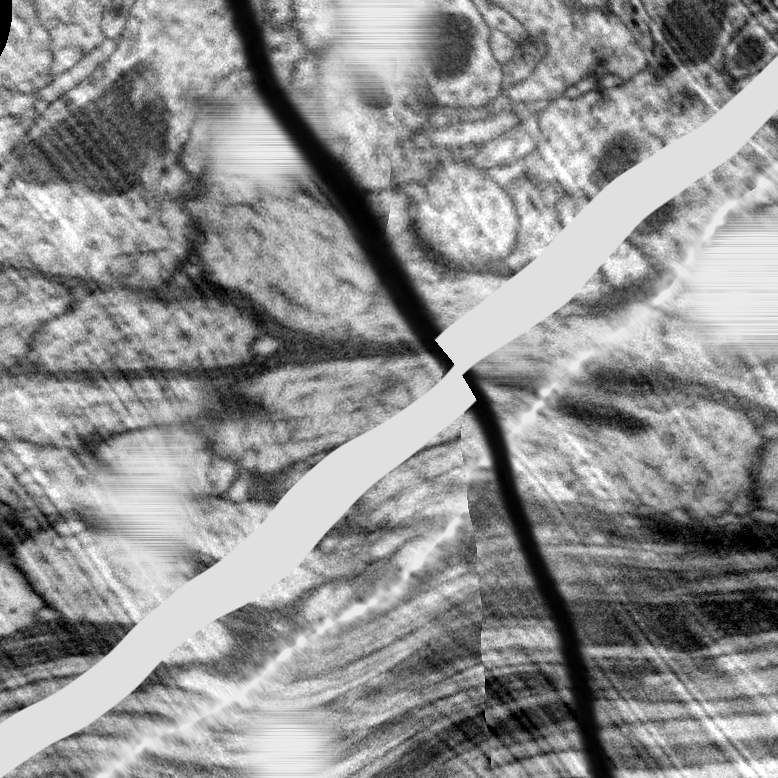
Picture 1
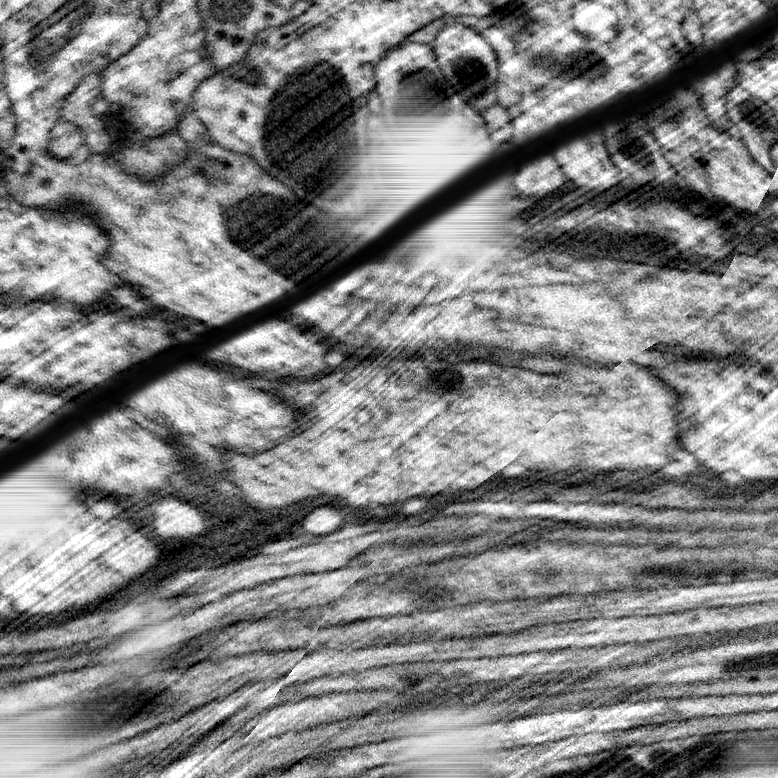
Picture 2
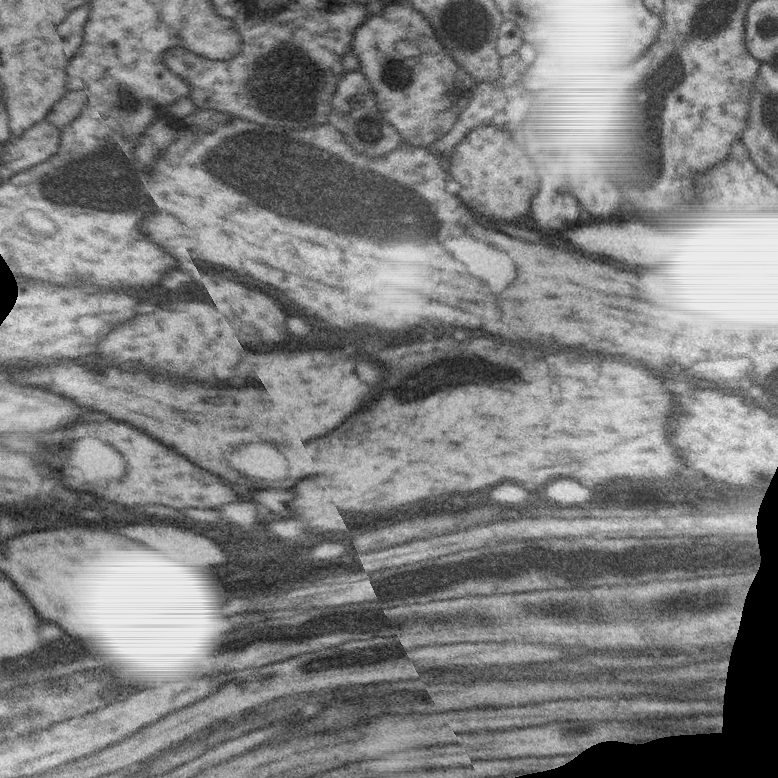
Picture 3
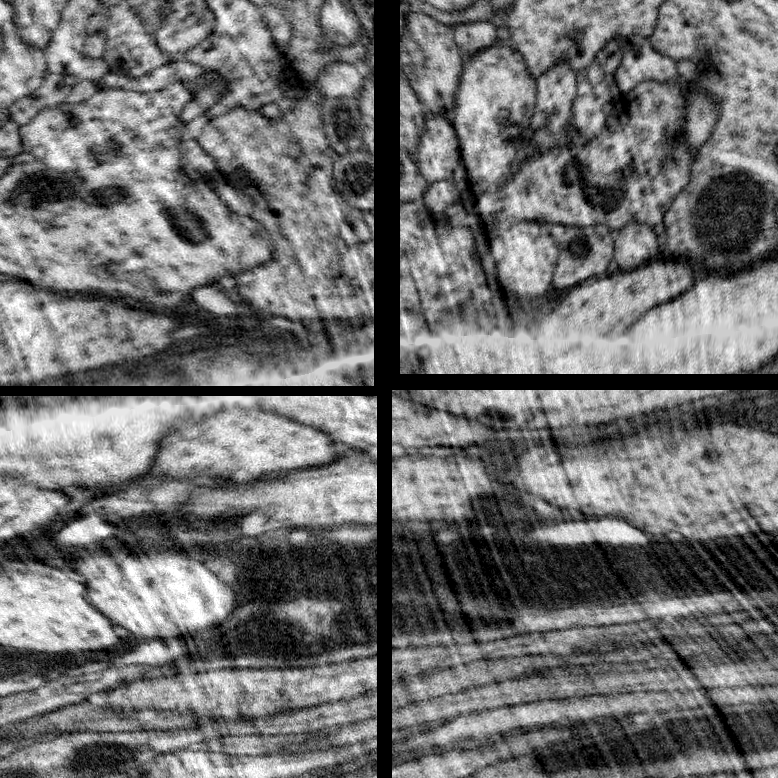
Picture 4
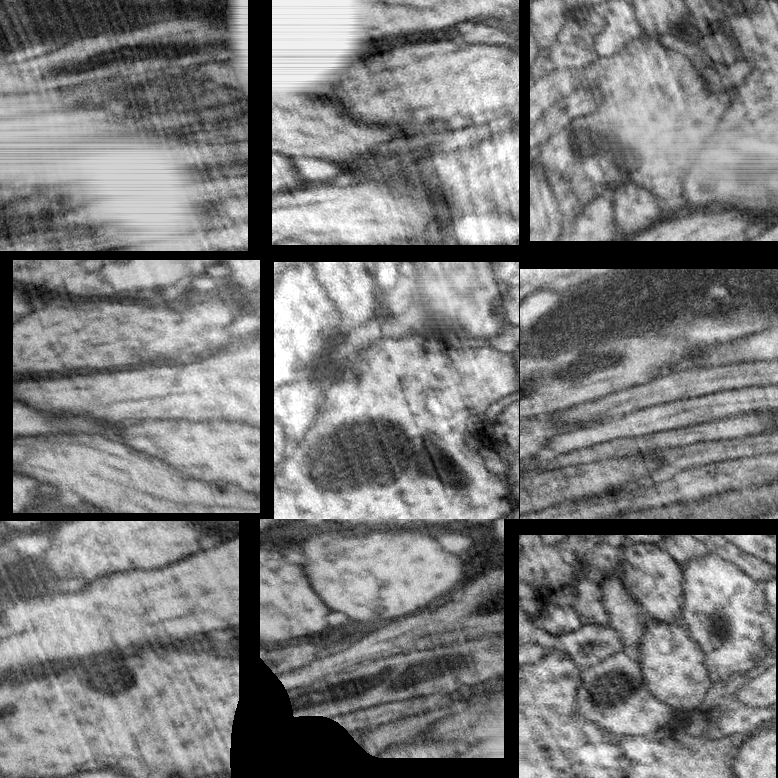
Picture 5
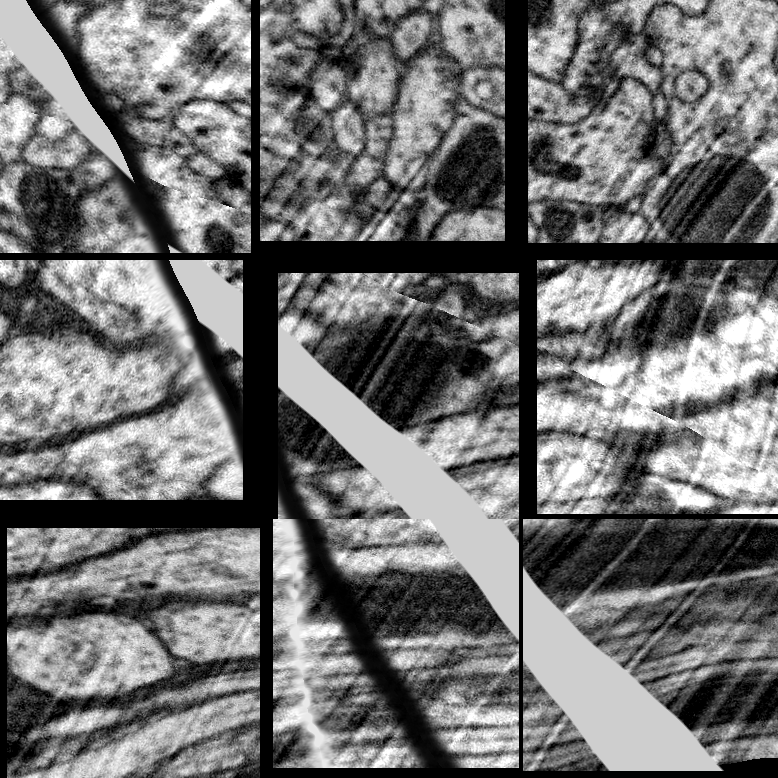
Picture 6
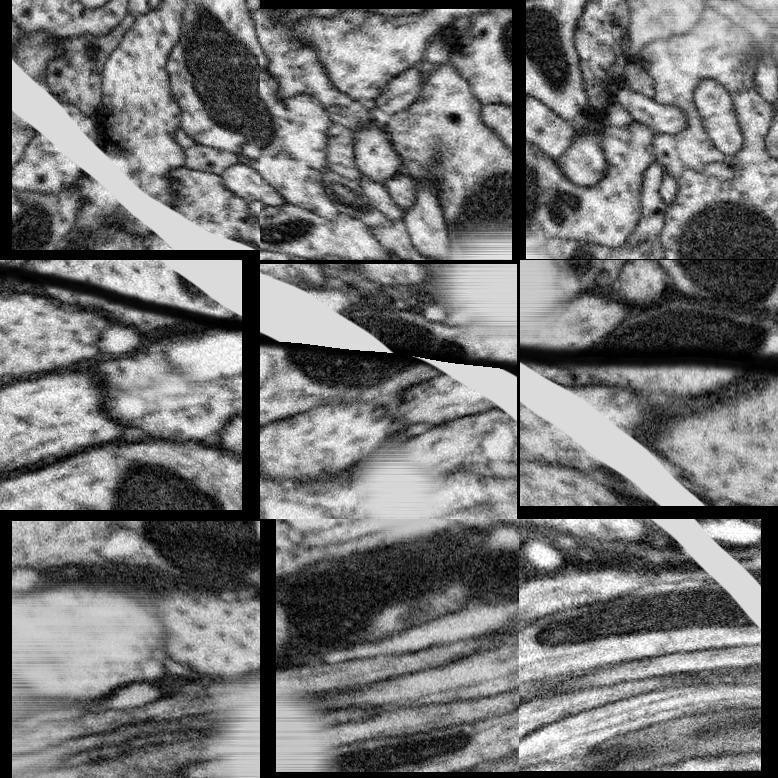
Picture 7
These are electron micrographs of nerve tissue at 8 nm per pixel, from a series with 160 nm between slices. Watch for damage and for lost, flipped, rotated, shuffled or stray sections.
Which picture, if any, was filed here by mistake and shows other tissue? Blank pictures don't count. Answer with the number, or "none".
none

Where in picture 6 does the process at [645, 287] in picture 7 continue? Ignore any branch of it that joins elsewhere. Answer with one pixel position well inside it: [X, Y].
[621, 233]

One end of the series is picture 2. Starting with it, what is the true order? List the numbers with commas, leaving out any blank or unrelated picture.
2, 3, 1, 5, 4, 6, 7

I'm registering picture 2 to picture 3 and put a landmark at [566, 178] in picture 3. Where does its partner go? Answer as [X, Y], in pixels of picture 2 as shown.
[552, 183]

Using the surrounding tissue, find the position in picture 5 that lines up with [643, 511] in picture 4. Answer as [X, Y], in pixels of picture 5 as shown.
[146, 758]

